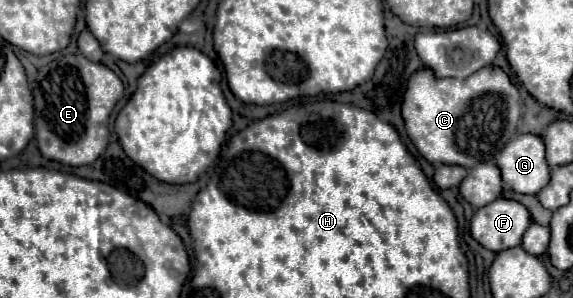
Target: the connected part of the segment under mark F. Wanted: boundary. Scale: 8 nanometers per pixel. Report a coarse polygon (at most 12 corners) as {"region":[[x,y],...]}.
{"region":[[507,198],[479,208],[471,236],[501,252],[521,244],[529,210]]}

